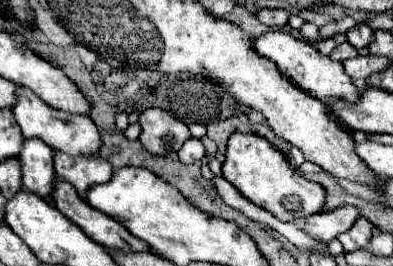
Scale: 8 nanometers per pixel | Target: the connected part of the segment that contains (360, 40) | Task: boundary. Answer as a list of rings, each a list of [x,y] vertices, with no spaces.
[[[358,24],[358,26],[354,26],[352,30],[346,32],[346,38],[348,38],[348,42],[350,42],[354,48],[364,48],[364,46],[368,46],[368,42],[372,40],[372,36],[374,36],[374,32],[372,32],[372,28],[370,28],[368,24]]]

